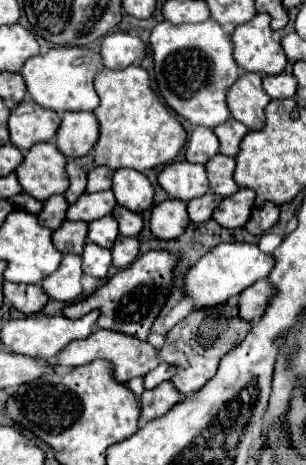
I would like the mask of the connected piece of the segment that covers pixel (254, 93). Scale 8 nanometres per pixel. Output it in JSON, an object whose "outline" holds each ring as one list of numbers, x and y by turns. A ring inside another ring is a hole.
{"outline":[[244,72,230,88,228,108,232,118,246,124,250,130,262,130,266,124,264,106,270,96,262,90,262,76,256,72]]}

